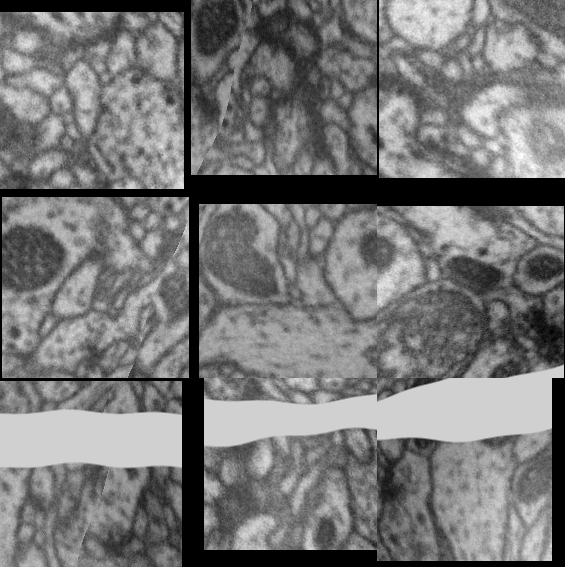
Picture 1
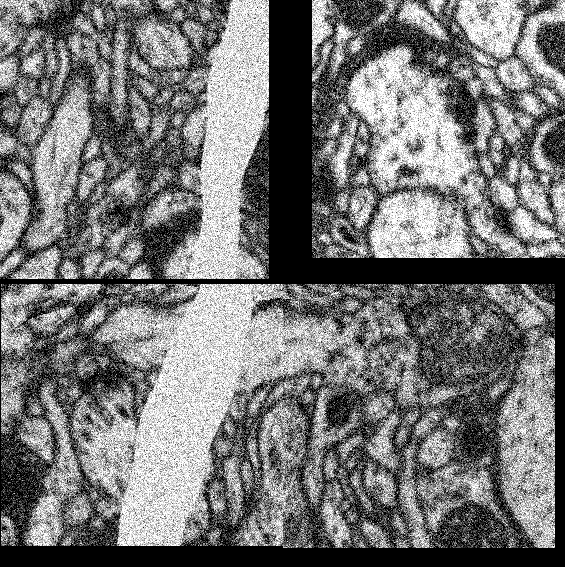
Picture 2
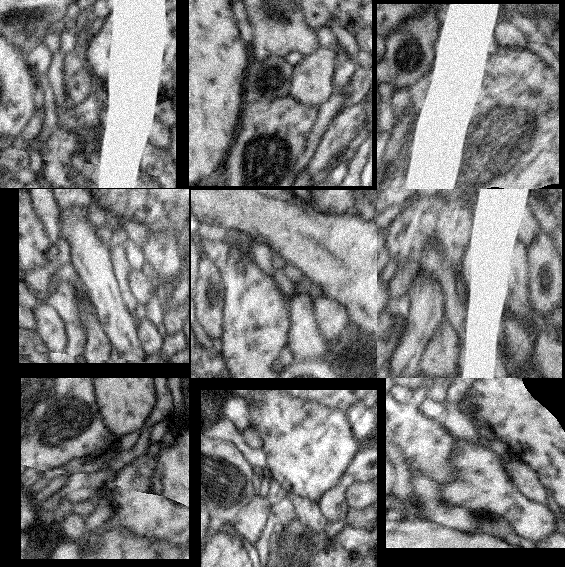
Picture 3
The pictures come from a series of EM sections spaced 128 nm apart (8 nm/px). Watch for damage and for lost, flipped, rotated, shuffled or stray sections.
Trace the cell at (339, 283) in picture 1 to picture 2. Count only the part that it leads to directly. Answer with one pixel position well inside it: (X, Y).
(422, 243)

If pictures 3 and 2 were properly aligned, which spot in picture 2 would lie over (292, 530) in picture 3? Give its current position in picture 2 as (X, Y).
(465, 312)

